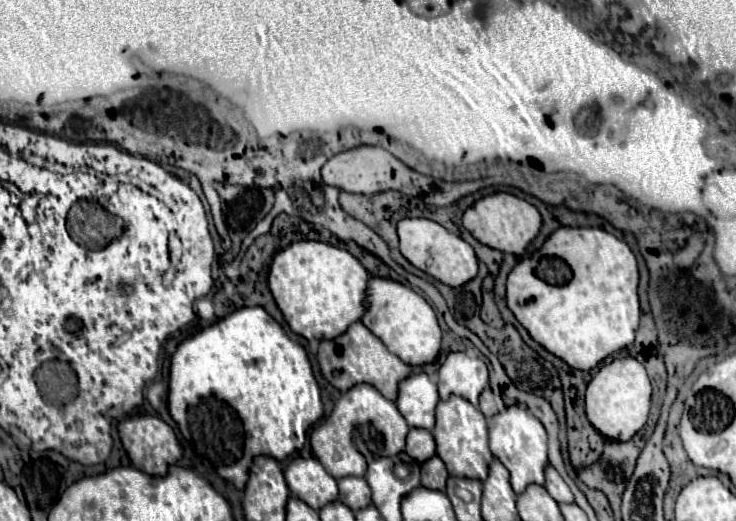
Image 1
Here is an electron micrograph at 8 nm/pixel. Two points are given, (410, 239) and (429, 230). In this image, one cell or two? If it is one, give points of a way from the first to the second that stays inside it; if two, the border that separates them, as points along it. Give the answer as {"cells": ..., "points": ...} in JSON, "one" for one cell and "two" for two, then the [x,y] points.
{"cells":"one","points":[[419,239]]}

